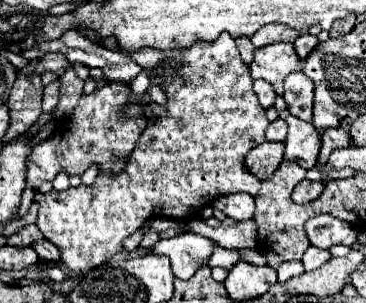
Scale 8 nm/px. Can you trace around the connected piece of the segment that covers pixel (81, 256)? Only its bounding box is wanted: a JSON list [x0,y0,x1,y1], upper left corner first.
[36,32,270,272]

